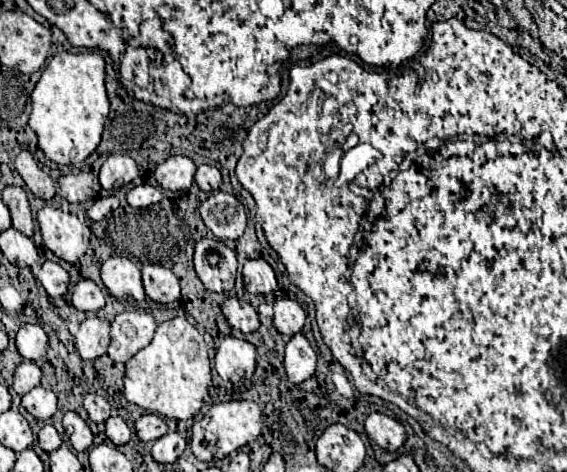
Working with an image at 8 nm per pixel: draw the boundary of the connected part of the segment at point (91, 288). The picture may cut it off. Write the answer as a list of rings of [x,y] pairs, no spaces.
[[[81,279],[73,287],[73,305],[79,311],[97,311],[105,305],[105,295],[91,279]]]

